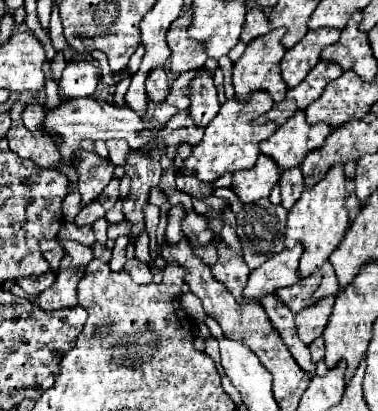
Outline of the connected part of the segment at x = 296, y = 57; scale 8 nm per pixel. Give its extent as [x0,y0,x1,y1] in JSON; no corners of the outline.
[281,28,341,88]

